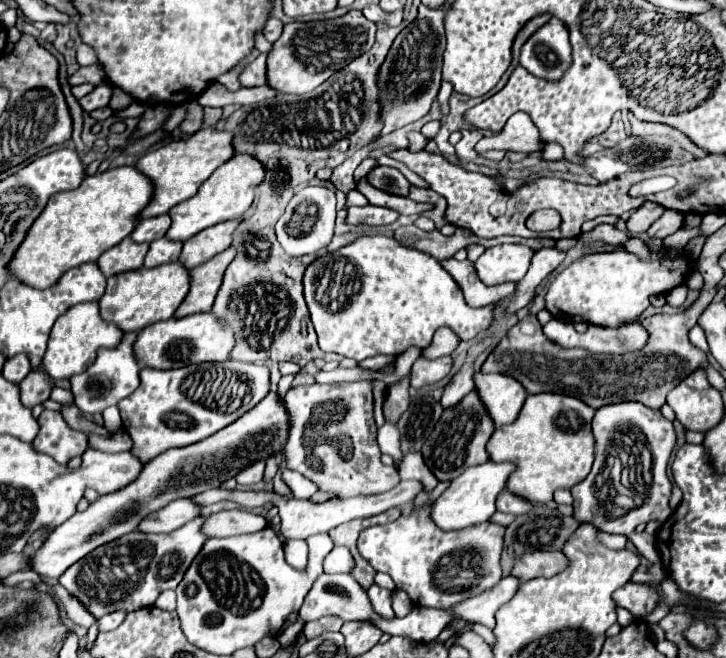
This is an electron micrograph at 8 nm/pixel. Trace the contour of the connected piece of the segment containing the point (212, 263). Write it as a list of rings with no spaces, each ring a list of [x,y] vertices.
[[[229,247],[223,253],[197,265],[191,271],[191,289],[189,289],[185,301],[175,311],[175,317],[187,317],[193,313],[211,311],[213,299],[215,299],[215,295],[221,287],[221,281],[223,281],[223,273],[225,273],[227,265],[235,259],[235,255],[237,255],[237,251],[233,251]]]

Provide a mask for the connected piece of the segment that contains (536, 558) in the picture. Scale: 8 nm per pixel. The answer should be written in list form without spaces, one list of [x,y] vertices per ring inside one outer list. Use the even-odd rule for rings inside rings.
[[[537,551],[517,557],[511,575],[521,583],[535,577],[551,577],[567,567],[567,557],[561,551]]]

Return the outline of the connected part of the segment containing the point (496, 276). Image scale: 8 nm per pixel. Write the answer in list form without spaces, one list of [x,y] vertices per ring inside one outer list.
[[[497,245],[475,261],[475,269],[485,285],[518,282],[526,274],[533,254],[525,245]]]

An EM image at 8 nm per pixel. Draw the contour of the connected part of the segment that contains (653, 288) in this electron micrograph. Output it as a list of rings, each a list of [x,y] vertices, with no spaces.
[[[645,245],[651,253],[649,259],[639,259],[637,255],[623,249],[579,257],[569,267],[565,267],[555,281],[551,281],[549,291],[545,293],[545,309],[561,321],[583,321],[601,327],[621,327],[625,321],[637,319],[649,307],[651,295],[669,293],[673,283],[675,287],[681,285],[693,271],[691,257],[659,255],[665,245]]]

